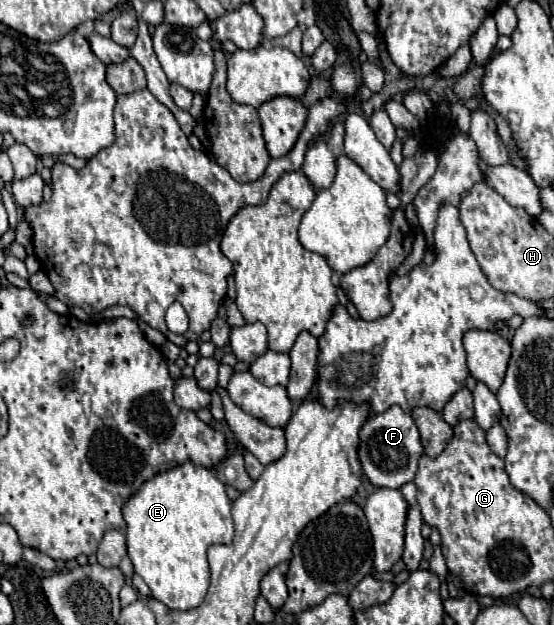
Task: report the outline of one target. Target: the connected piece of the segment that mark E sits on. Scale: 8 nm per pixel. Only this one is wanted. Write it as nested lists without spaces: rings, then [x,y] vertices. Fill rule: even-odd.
[[[183,463],[169,471],[157,473],[153,479],[145,481],[123,505],[123,517],[127,523],[127,553],[135,565],[135,573],[147,583],[151,595],[165,603],[169,609],[193,609],[205,599],[209,587],[209,565],[207,547],[213,543],[231,543],[233,539],[233,519],[231,501],[227,499],[225,485],[217,479],[215,471],[195,463]]]

